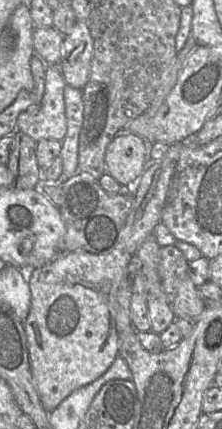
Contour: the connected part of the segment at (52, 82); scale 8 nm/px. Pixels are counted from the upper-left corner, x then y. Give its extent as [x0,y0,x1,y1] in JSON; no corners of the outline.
[17,64,67,142]

